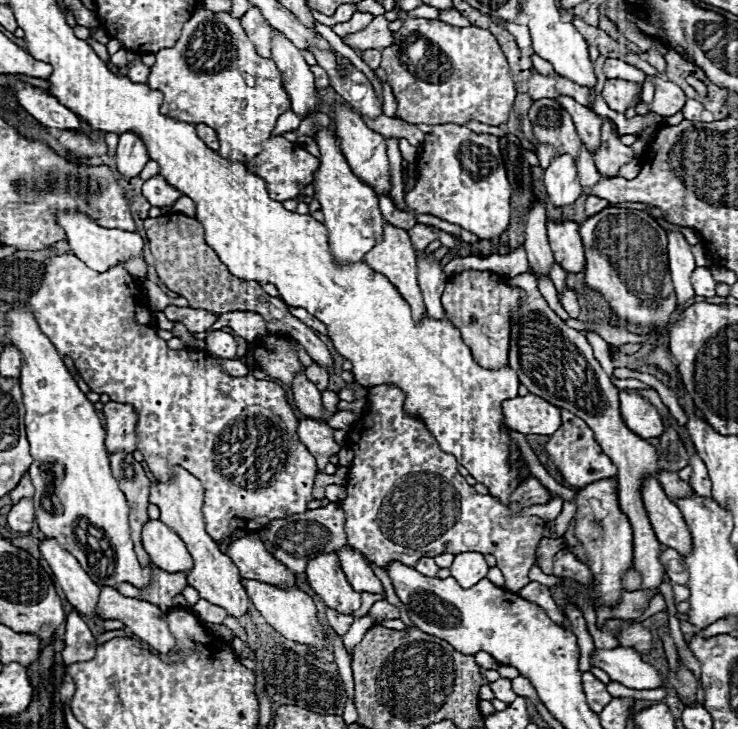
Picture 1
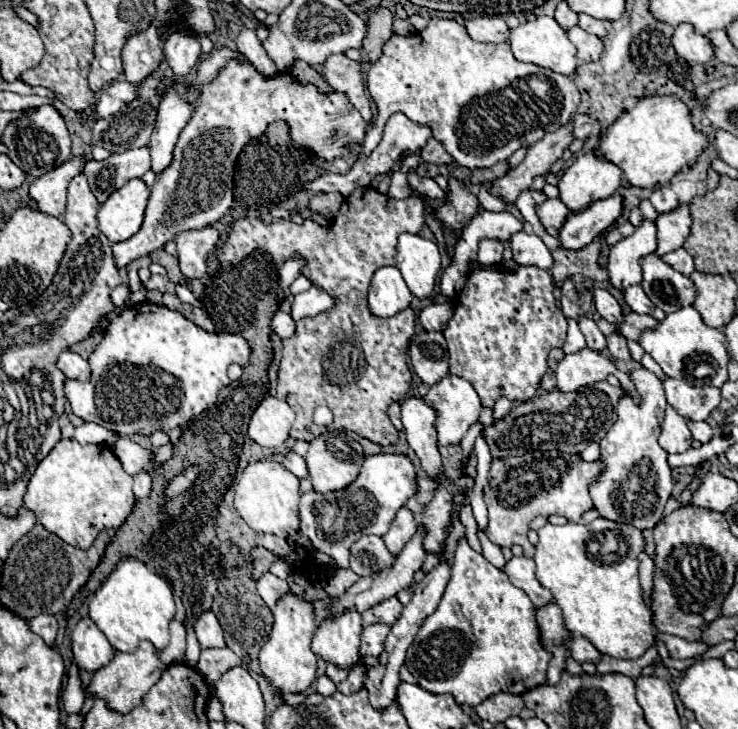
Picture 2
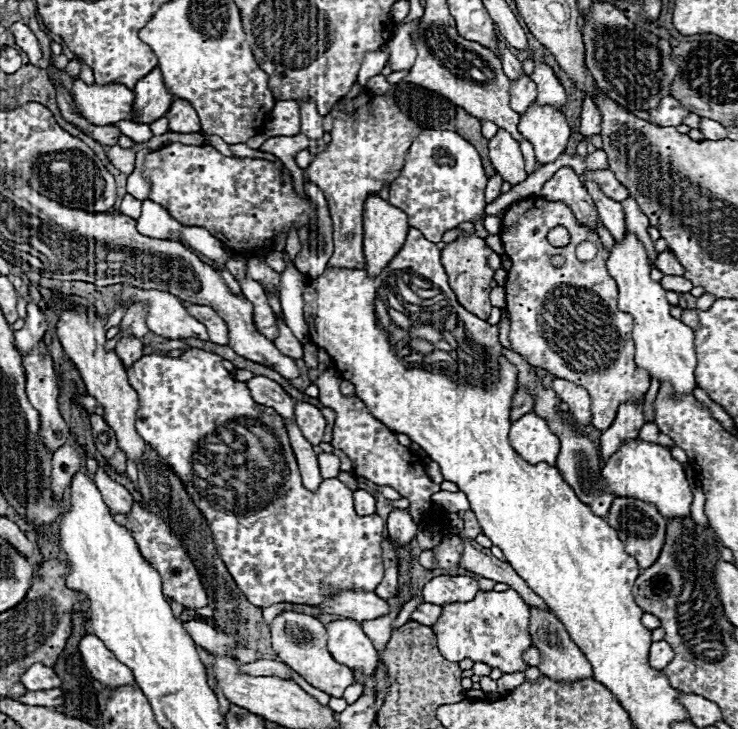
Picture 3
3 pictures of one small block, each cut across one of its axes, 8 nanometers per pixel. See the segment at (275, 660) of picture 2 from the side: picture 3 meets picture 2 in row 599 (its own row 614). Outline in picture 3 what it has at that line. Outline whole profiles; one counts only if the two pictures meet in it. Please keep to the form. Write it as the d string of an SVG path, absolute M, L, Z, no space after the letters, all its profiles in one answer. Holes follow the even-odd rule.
M284 612L280 616L274 618L272 626L272 648L276 650L278 658L290 666L294 672L298 672L308 684L312 684L314 688L326 692L328 696L334 698L342 698L342 692L354 682L354 674L350 674L350 670L342 664L338 664L334 658L330 656L318 656L318 620L300 612Z

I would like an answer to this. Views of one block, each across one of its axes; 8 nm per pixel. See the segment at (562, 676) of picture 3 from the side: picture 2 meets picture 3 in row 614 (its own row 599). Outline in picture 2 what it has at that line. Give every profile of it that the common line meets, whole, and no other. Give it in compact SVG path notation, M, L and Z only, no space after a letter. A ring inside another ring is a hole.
M514 556L512 560L508 560L504 572L508 574L510 582L518 588L522 588L530 600L534 602L536 608L540 608L542 604L550 604L554 602L554 598L550 596L550 590L542 588L542 584L538 582L536 578L536 564L532 558L526 558L526 556Z

